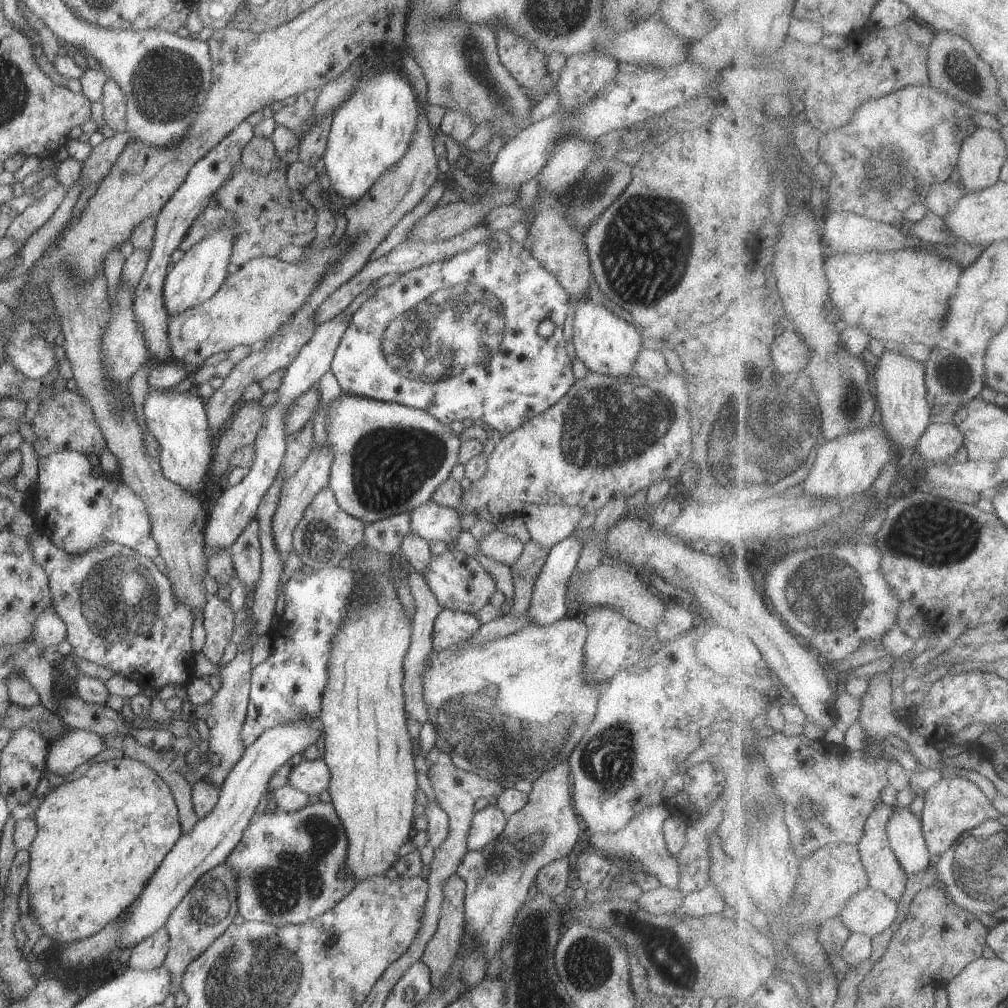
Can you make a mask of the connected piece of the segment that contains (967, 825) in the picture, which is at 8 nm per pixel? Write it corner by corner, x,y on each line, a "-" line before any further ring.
964,775
943,778
940,783
929,789
926,796
923,827
928,846
931,847
932,854
942,856
954,848
967,832
1000,816
1002,812
996,808
994,800
990,800
990,796
976,782

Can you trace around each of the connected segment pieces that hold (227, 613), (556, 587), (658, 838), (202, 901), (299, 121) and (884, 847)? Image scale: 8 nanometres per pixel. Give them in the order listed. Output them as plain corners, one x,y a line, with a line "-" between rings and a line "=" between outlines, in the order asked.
208,595
203,608
205,644
201,651
207,660
218,663
224,650
230,645
234,627
234,615
229,600
219,600
218,595
=
574,536
566,537
550,550
546,562
537,576
534,591
531,595
531,605
527,610
527,615
534,624
540,626
550,626
570,614
567,609
568,580
577,570
577,562
582,552
582,542
=
658,804
658,806
652,806
650,810
646,808
644,812
638,812
630,822
628,826
624,826
624,830
618,830
614,834
594,834
592,836
592,846
598,848
598,850
604,850
604,852
610,852
610,854
618,854
618,856
632,856
636,858
644,870
650,874
650,876
656,876
662,885
668,888
680,888
679,880
681,879
681,869
679,866
678,858
674,858
672,854
666,848
666,841
664,838
664,832
662,824
670,814
664,804
=
224,861
200,878
196,886
192,886
192,890
168,918
165,928
169,934
168,952
162,965
172,974
172,993
181,988
182,974
188,965
200,954
204,954
204,950
208,950
208,946
228,930
238,912
236,874
228,870
228,864
=
306,90
296,98
294,104
284,105
284,108
275,113
275,123
286,126
294,134
302,133
312,120
312,106
317,101
318,93
318,90
=
880,804
876,812
872,814
871,820
867,824
867,833
864,840
860,842
859,847
862,850
862,858
871,878
872,886
883,890
893,899
900,902
906,888
908,888
908,872
904,870
904,866
900,862
894,847
889,832
889,824
892,815
894,814
895,805

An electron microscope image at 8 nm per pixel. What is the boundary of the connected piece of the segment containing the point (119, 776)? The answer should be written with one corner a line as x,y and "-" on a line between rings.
123,755
121,758
98,761
90,766
84,776
75,777
74,780
61,784
52,789
52,792
46,793
42,803
37,805
35,823
37,824
37,833
34,842
30,845
29,873
26,877
28,886
28,903
34,923
43,928
44,934
60,944
70,944
78,942
81,939
87,939
98,934
107,924
110,924
116,916
119,916
127,909
137,896
144,890
144,887
150,878
154,876
160,863
164,860
166,854
180,840
183,835
180,818
177,816
177,804
172,794
171,788
167,782
149,765
143,762
128,758

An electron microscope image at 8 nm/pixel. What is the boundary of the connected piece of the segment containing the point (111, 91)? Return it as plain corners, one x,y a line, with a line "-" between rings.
108,79
103,86
103,95
101,104
104,106
104,122
117,133
126,133
128,126
126,124
126,97
122,88
114,82
114,79

